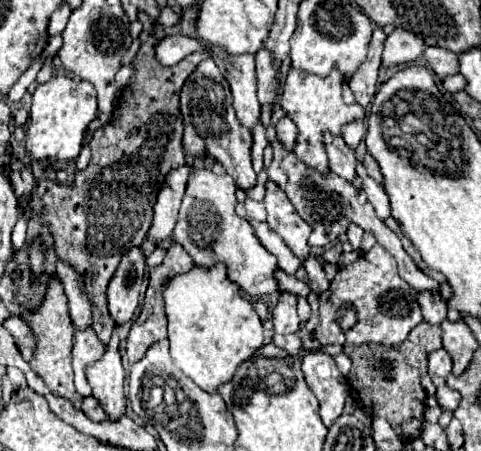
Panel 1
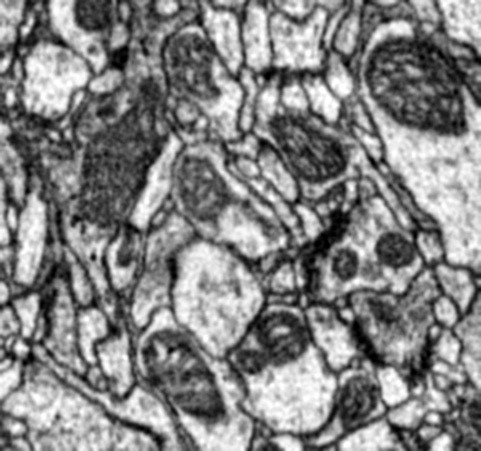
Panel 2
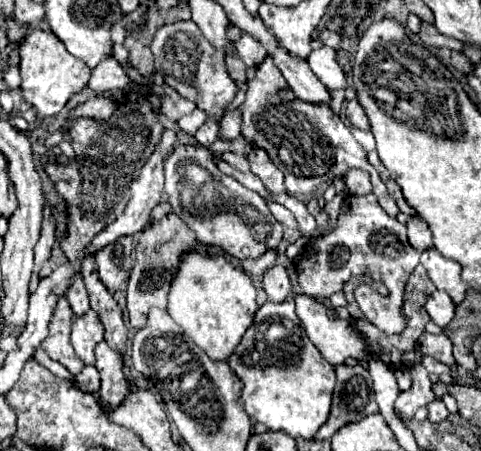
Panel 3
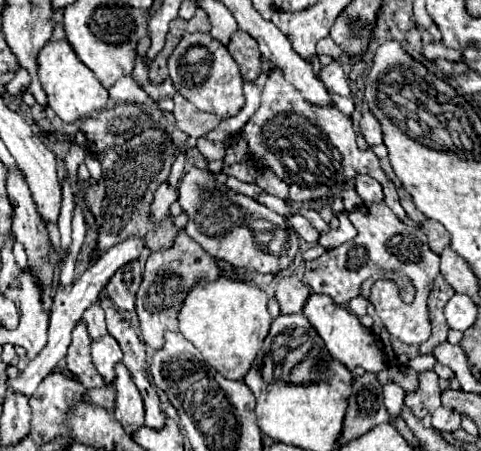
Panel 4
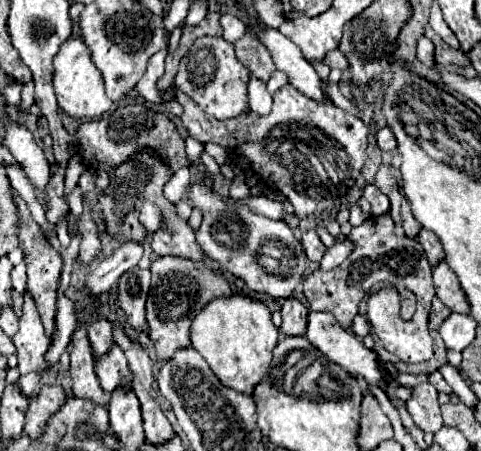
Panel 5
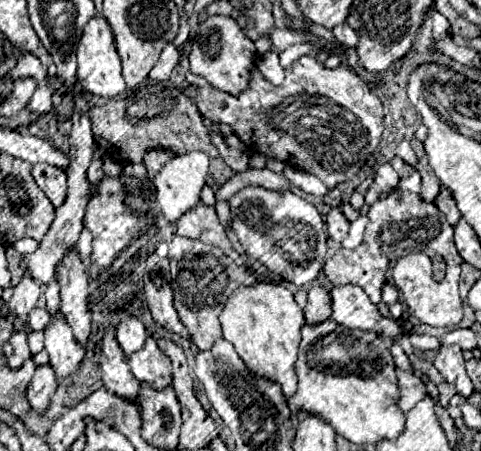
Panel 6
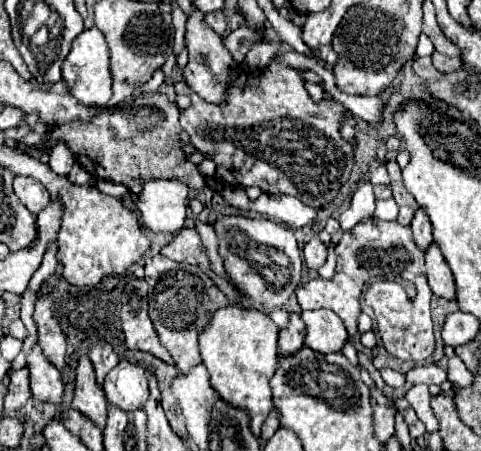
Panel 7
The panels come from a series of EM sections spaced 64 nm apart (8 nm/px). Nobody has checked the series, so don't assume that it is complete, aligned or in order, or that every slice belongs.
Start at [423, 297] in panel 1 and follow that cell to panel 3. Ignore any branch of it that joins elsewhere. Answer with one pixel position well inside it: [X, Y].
[420, 236]

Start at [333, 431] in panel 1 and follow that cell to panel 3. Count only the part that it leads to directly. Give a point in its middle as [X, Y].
[353, 401]

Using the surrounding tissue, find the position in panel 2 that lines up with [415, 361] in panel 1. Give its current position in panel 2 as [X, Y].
[416, 310]

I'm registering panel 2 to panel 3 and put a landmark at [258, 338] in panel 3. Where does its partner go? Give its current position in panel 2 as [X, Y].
[265, 341]

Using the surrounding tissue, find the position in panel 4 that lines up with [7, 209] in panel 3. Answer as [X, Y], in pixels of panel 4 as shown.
[28, 226]

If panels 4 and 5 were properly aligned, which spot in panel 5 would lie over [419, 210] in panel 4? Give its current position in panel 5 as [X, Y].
[422, 226]

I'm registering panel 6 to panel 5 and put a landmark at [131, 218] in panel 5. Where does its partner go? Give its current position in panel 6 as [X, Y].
[152, 199]

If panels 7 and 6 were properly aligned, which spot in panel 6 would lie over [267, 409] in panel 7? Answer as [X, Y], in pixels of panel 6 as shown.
[296, 388]

